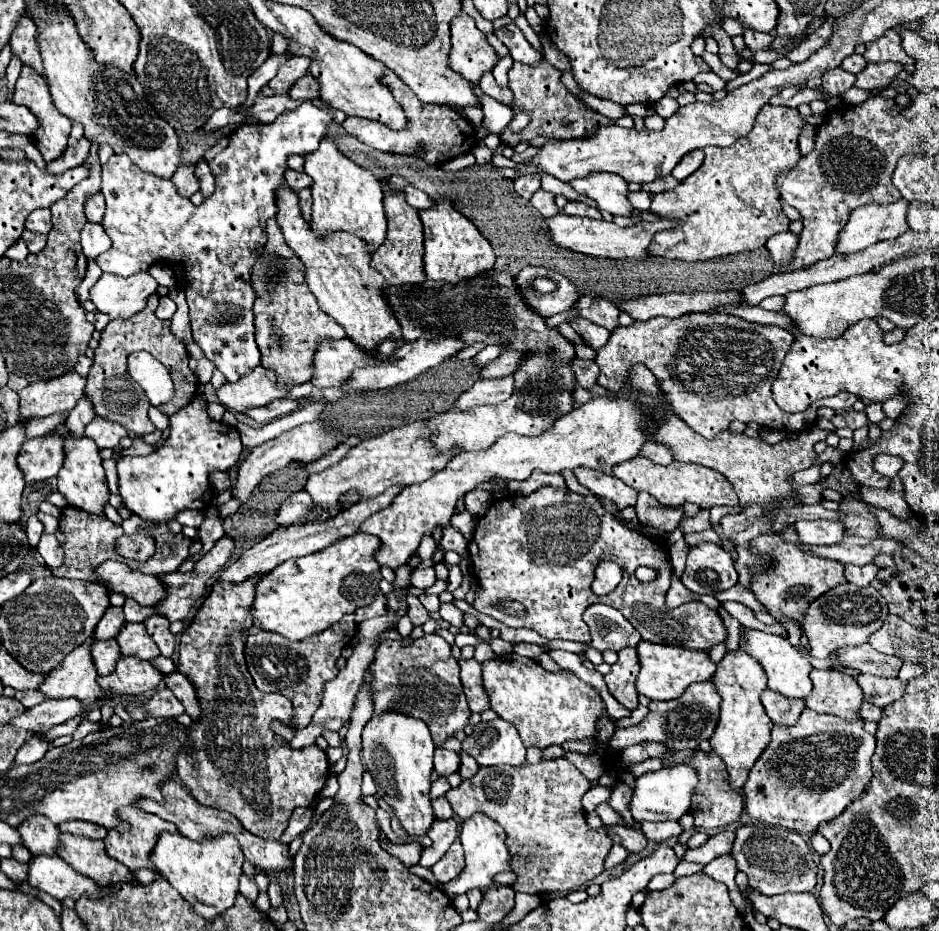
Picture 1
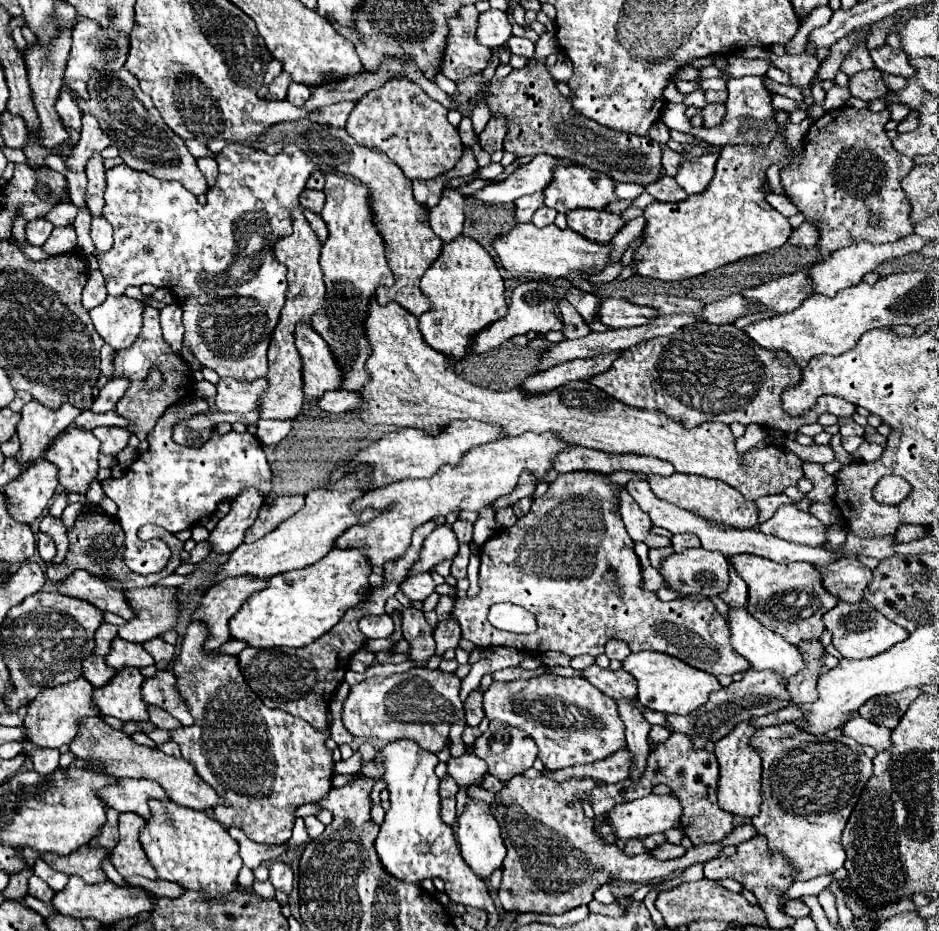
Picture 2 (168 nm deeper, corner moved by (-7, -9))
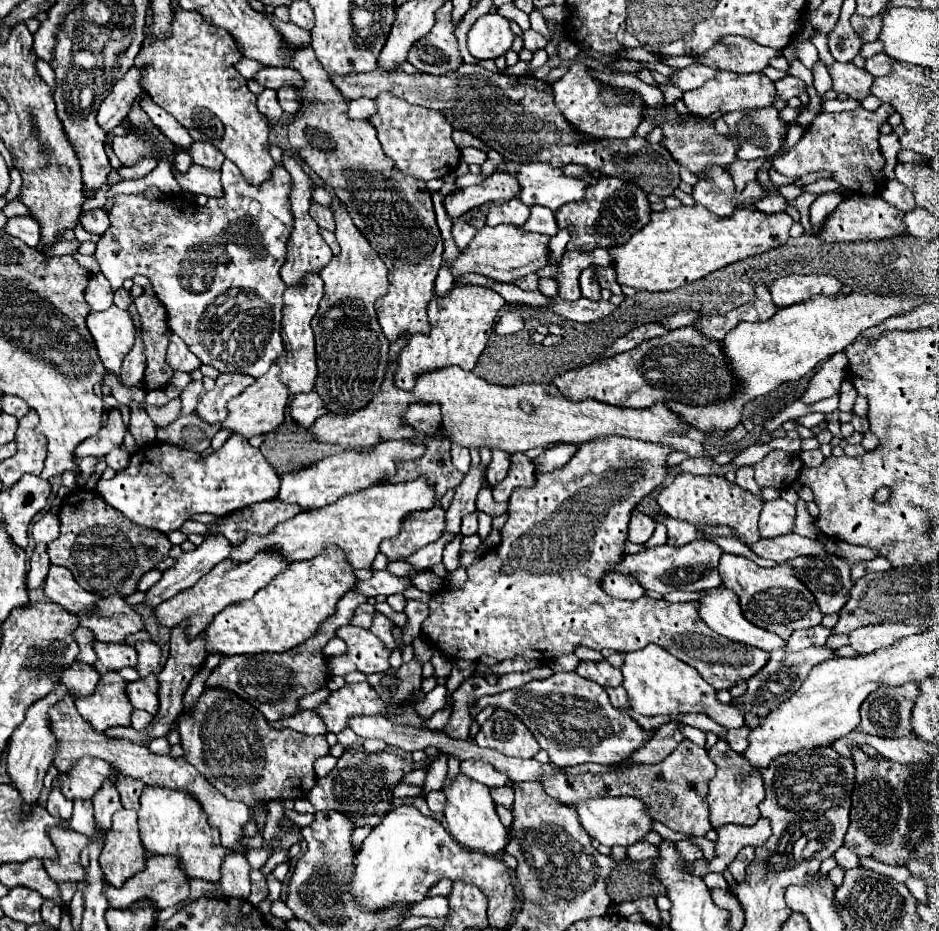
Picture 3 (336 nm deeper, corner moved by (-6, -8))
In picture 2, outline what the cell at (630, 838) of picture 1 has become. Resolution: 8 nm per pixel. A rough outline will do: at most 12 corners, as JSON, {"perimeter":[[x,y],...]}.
{"perimeter":[[665,842],[649,854],[657,860],[683,856],[685,848]]}

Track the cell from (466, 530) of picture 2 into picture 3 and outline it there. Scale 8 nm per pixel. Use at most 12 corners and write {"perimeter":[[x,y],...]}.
{"perimeter":[[478,513],[462,519],[462,535],[478,531]]}

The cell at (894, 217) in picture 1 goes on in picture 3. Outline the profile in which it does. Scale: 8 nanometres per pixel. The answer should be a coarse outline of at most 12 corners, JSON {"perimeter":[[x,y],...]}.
{"perimeter":[[790,275],[770,285],[776,307],[834,295],[830,275]]}

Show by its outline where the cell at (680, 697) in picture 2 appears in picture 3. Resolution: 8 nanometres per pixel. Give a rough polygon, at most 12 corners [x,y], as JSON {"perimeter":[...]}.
{"perimeter":[[666,649],[628,653],[622,687],[646,717],[706,713],[744,727],[736,707]]}

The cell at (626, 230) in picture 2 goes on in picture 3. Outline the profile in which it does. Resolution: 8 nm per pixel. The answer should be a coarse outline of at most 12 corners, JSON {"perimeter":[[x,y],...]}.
{"perimeter":[[608,249],[566,251],[558,265],[558,297],[580,299],[580,273],[612,266]]}

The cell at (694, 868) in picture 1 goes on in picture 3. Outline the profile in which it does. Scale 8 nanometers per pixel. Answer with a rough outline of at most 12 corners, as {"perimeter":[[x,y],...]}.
{"perimeter":[[752,847],[736,855],[728,865],[736,881],[744,881],[746,867],[754,859]]}

